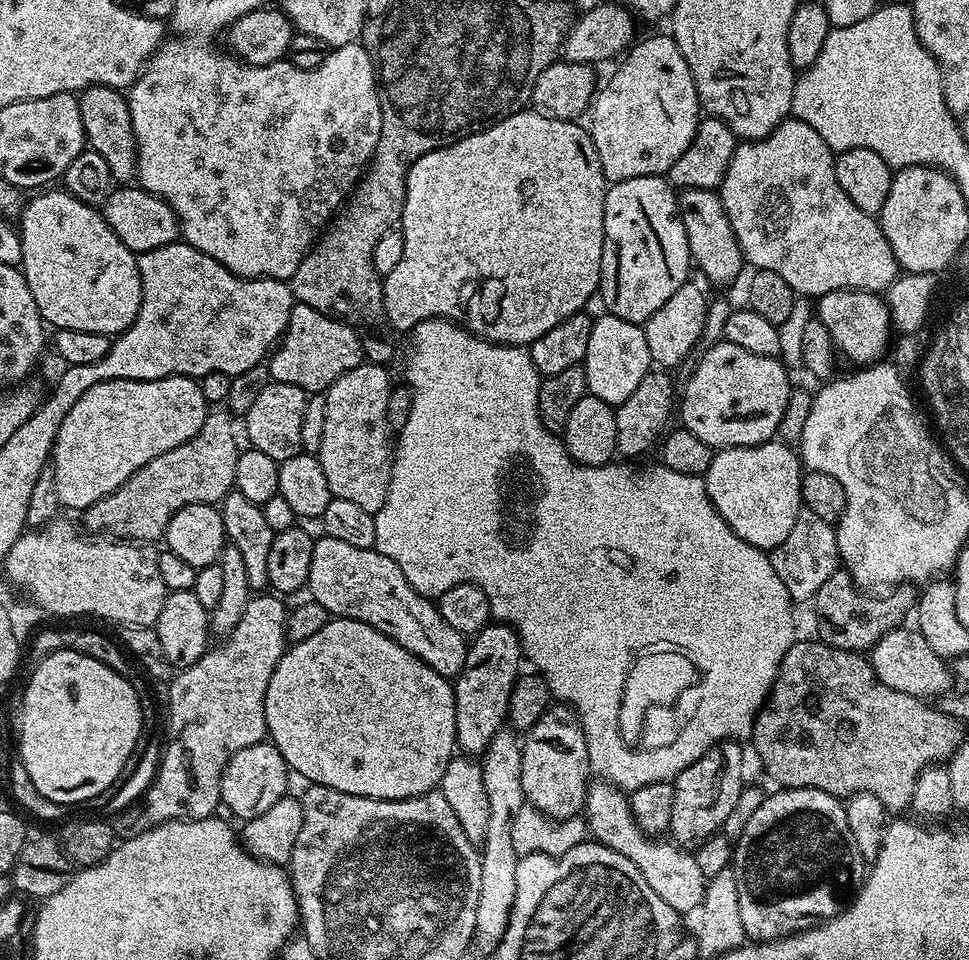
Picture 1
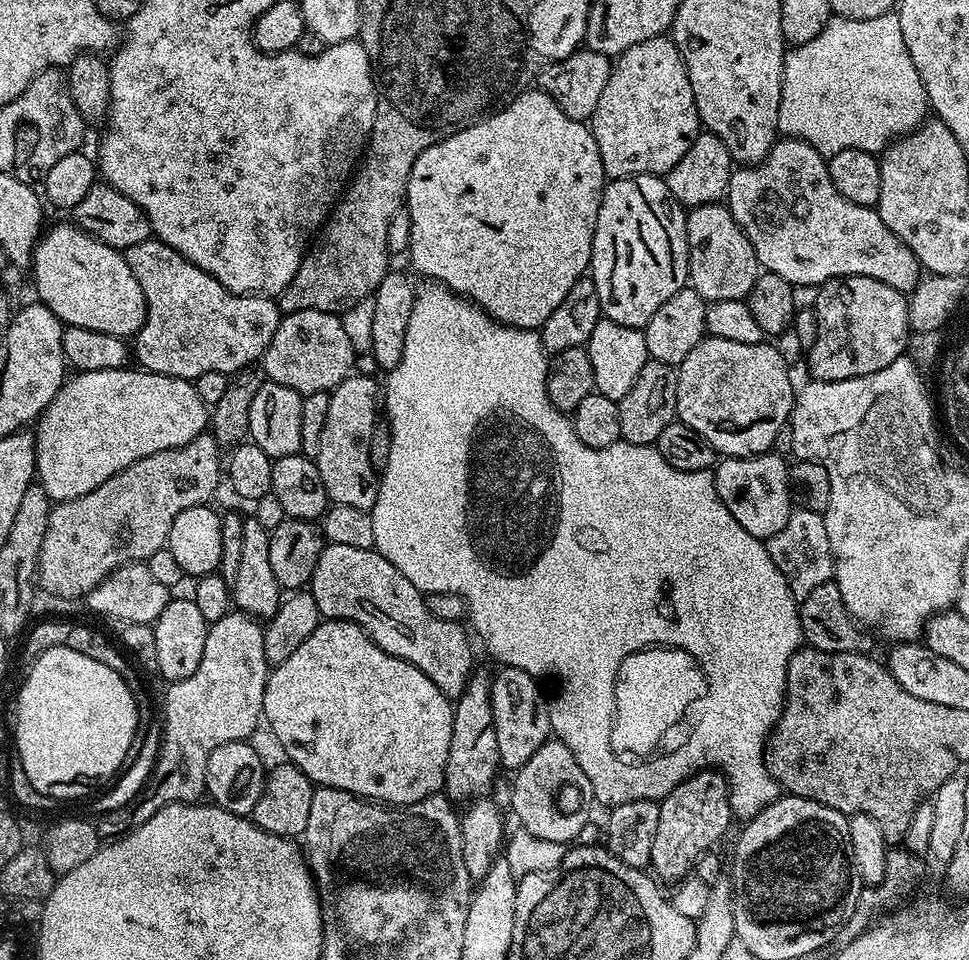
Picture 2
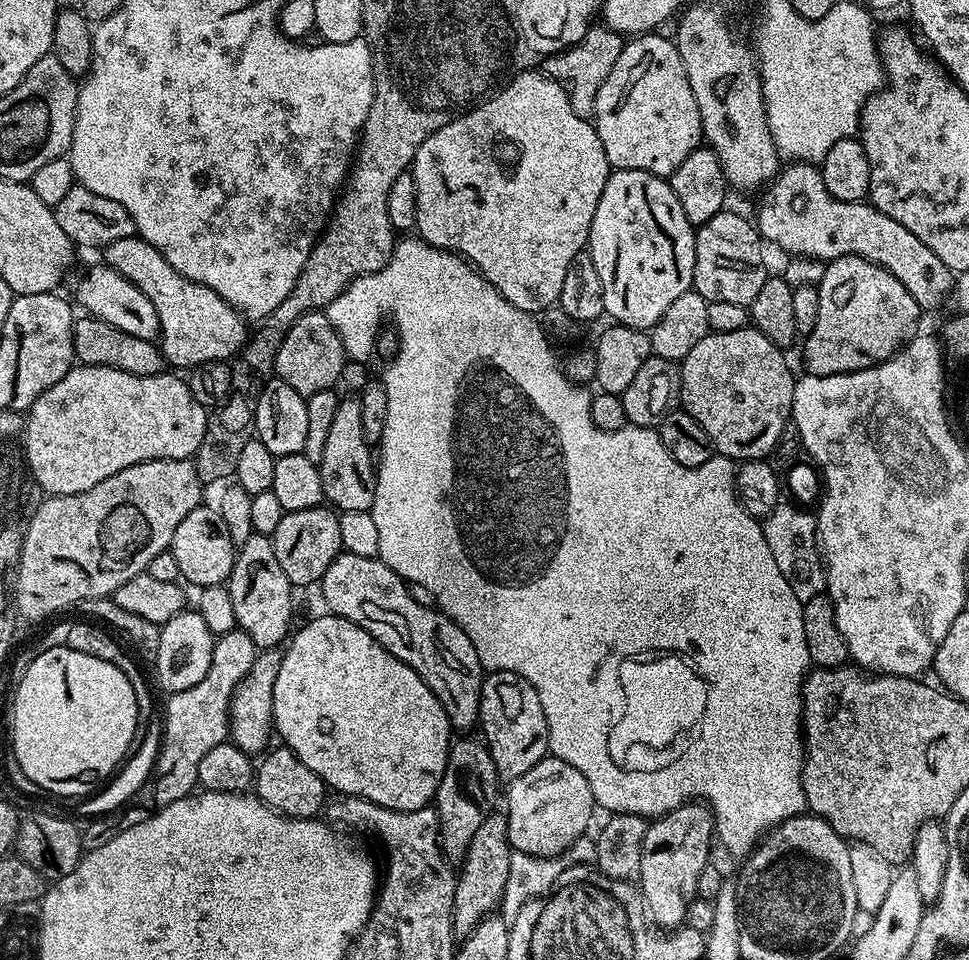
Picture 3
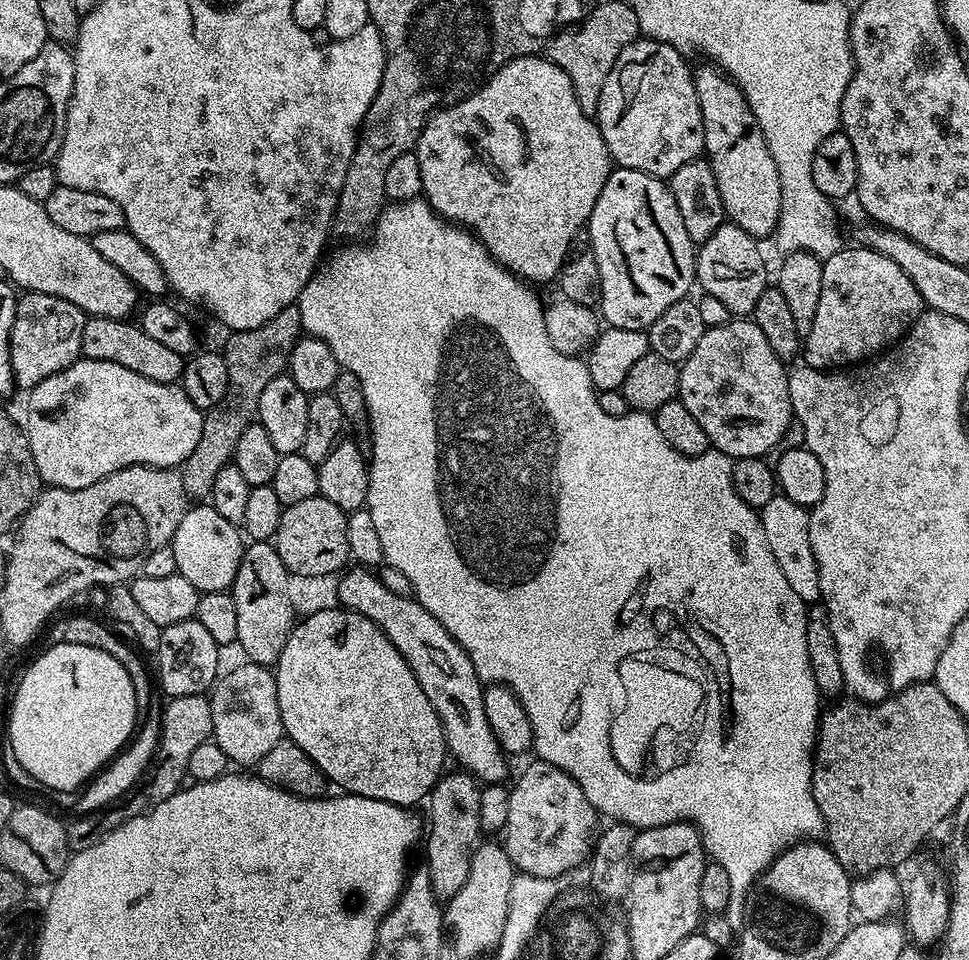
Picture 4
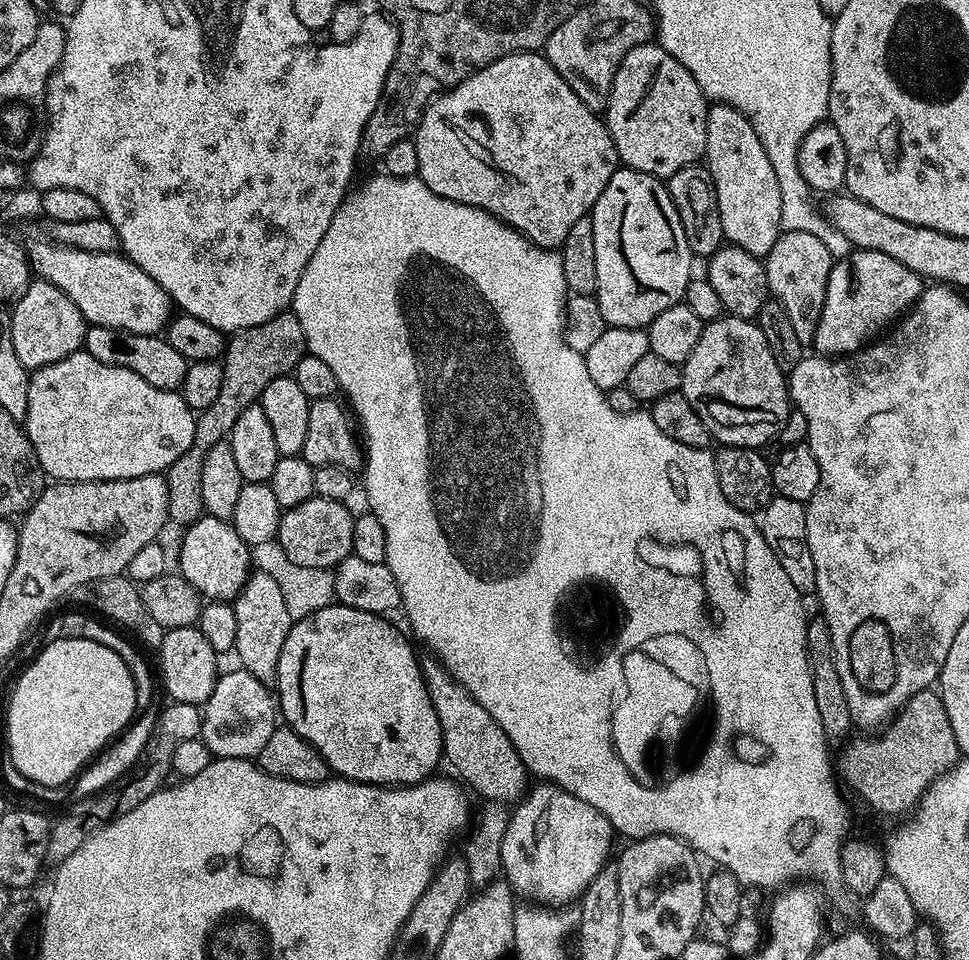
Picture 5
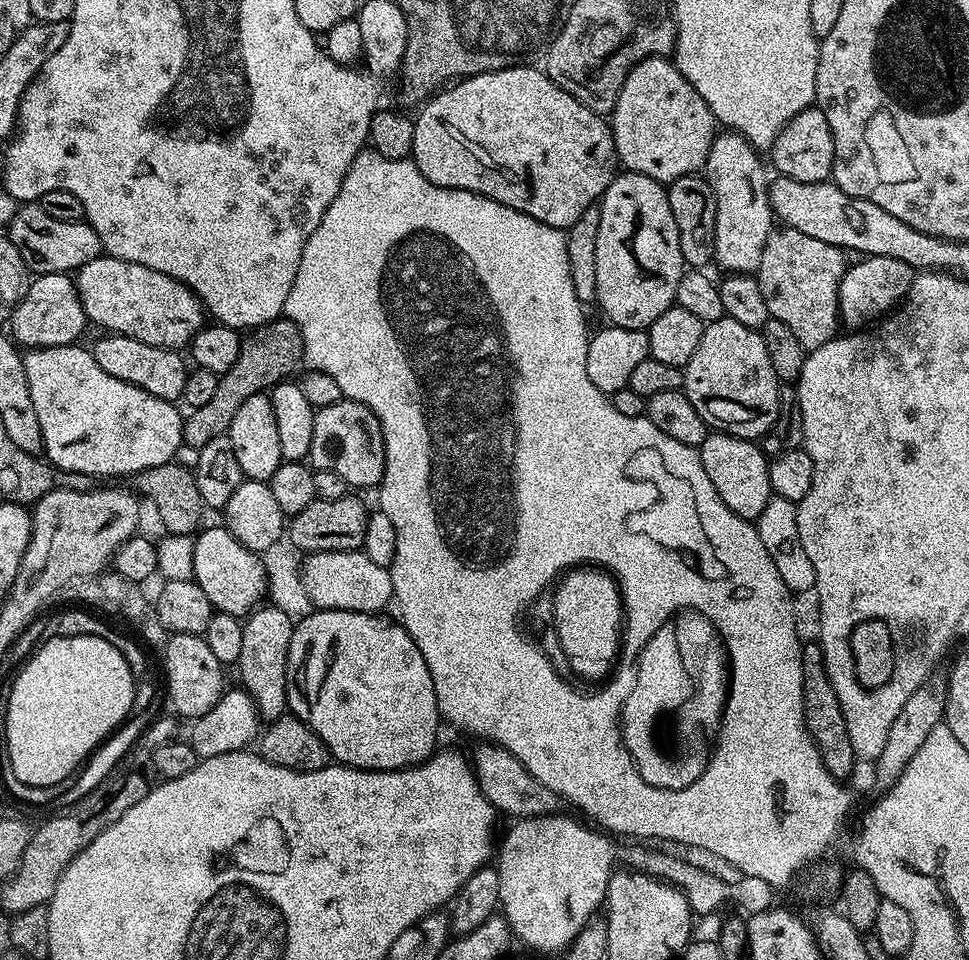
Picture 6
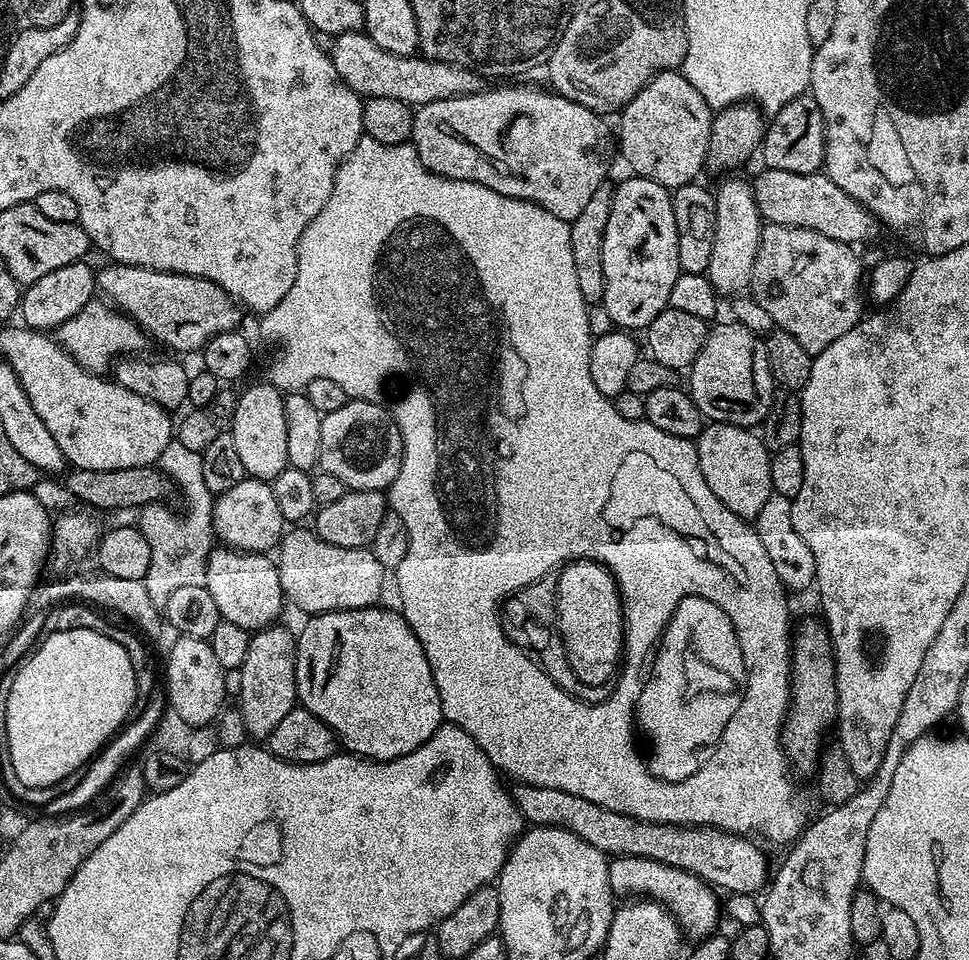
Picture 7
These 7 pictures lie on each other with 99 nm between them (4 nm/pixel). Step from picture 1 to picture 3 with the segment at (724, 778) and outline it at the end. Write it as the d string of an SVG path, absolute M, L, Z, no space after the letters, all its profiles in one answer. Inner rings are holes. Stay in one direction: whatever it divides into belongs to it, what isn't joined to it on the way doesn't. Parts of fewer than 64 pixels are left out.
M689 802L678 806L673 812L655 817L649 823L642 846L642 870L638 887L644 898L644 907L655 927L661 930L675 930L684 924L690 901L697 899L698 874L710 863L708 851L714 848L714 817L712 809L703 802Z

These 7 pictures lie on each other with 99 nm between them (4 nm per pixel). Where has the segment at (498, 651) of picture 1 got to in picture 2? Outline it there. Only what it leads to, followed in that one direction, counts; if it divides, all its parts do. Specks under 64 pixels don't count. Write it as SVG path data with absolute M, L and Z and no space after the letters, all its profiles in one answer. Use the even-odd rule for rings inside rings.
M473 671L466 690L455 697L450 730L450 754L446 758L443 791L453 802L471 802L487 797L497 783L496 771L501 771L494 714L491 712L491 675Z

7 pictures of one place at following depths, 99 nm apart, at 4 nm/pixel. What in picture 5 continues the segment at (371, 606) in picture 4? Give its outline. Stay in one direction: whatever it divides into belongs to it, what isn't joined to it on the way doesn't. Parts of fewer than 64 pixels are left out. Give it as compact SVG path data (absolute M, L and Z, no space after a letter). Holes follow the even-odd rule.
M430 656L426 658L421 661L421 668L428 693L434 702L434 710L438 714L438 722L442 726L443 759L447 763L449 760L457 772L455 775L469 789L472 787L478 795L484 796L480 798L485 801L519 801L529 791L530 773L520 761L518 750L514 750L514 742L506 738L502 726L490 718L488 711L446 671L441 662Z

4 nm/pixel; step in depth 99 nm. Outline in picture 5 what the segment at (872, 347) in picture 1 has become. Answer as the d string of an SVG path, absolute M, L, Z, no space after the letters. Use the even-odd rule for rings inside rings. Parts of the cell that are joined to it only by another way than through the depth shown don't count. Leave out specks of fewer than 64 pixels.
M855 249L833 265L813 349L832 358L860 351L907 313L923 289L923 279L888 254Z

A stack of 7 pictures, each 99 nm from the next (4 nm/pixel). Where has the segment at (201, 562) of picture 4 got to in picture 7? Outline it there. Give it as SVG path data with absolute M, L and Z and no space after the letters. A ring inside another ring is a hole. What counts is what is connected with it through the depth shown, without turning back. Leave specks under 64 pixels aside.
M227 546L213 547L206 562L204 587L210 590L210 598L214 598L221 620L234 622L234 626L242 626L242 630L250 634L277 623L286 603L277 561L263 552L238 552Z

